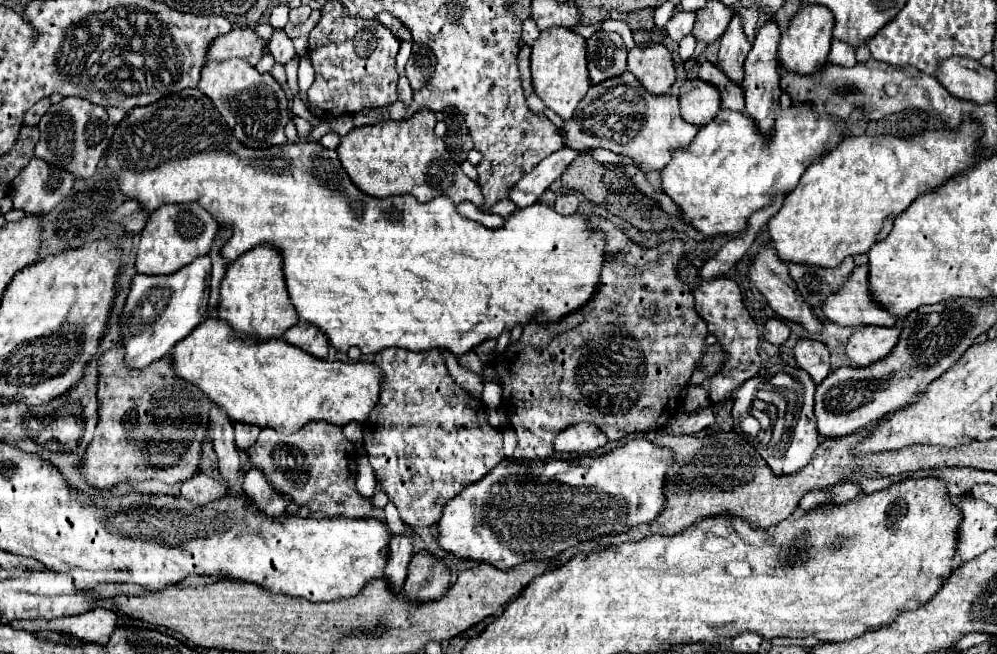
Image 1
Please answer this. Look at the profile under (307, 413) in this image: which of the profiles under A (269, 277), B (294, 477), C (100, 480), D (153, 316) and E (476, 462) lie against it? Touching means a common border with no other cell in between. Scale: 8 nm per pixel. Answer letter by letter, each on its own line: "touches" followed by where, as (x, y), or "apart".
A: touches (242, 336)
B: touches (302, 426)
C: touches (187, 381)
D: touches (188, 334)
E: touches (379, 393)

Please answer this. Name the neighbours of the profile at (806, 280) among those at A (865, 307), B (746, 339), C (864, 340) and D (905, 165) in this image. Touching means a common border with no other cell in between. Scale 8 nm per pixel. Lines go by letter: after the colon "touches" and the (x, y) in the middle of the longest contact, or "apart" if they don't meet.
A: touches (839, 289)
B: apart
C: apart
D: touches (821, 266)

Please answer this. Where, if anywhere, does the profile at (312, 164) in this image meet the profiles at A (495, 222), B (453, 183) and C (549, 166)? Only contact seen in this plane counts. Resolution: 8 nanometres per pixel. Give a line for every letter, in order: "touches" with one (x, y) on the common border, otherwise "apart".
A: touches (488, 226)
B: touches (387, 196)
C: touches (529, 205)

